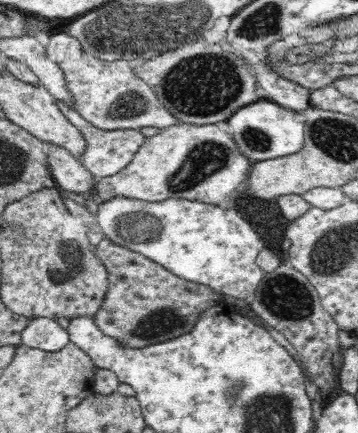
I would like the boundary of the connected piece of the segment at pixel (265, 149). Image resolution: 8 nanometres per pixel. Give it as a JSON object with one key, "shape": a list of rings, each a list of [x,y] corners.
{"shape":[[[259,99],[234,112],[227,121],[241,152],[255,162],[297,154],[305,146],[305,121],[300,113],[271,100]]]}

